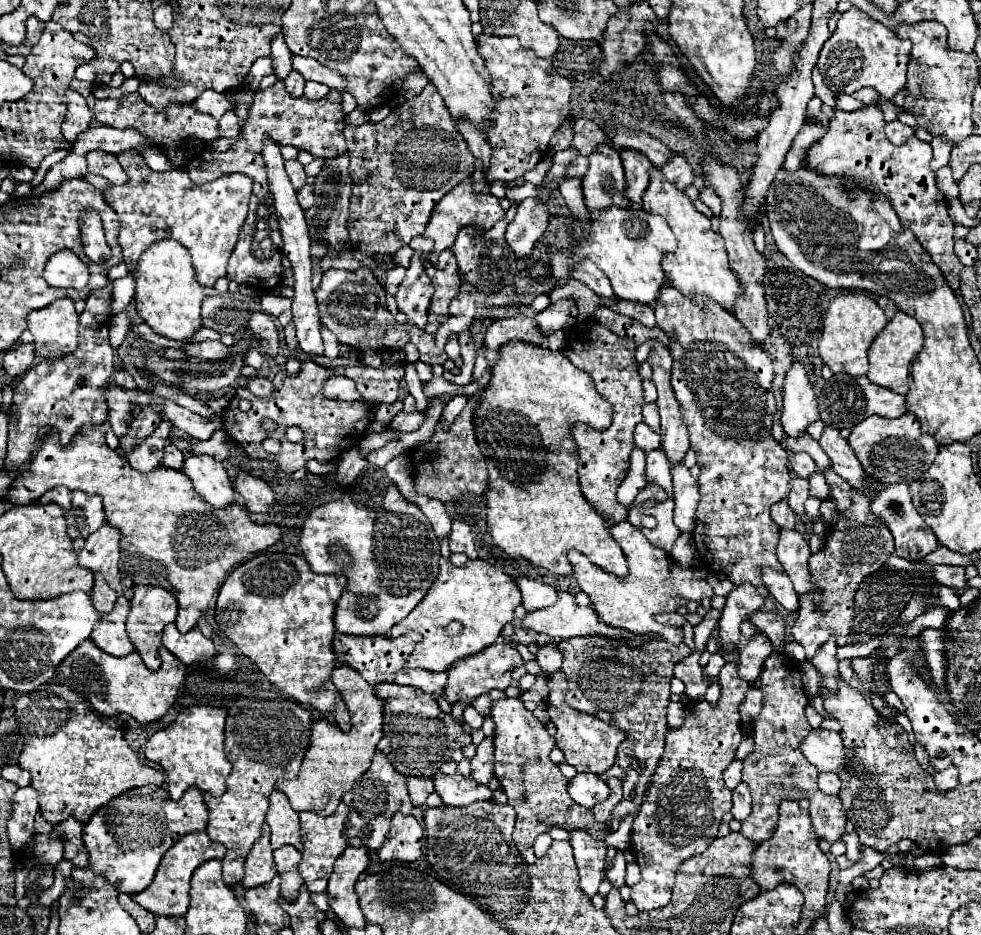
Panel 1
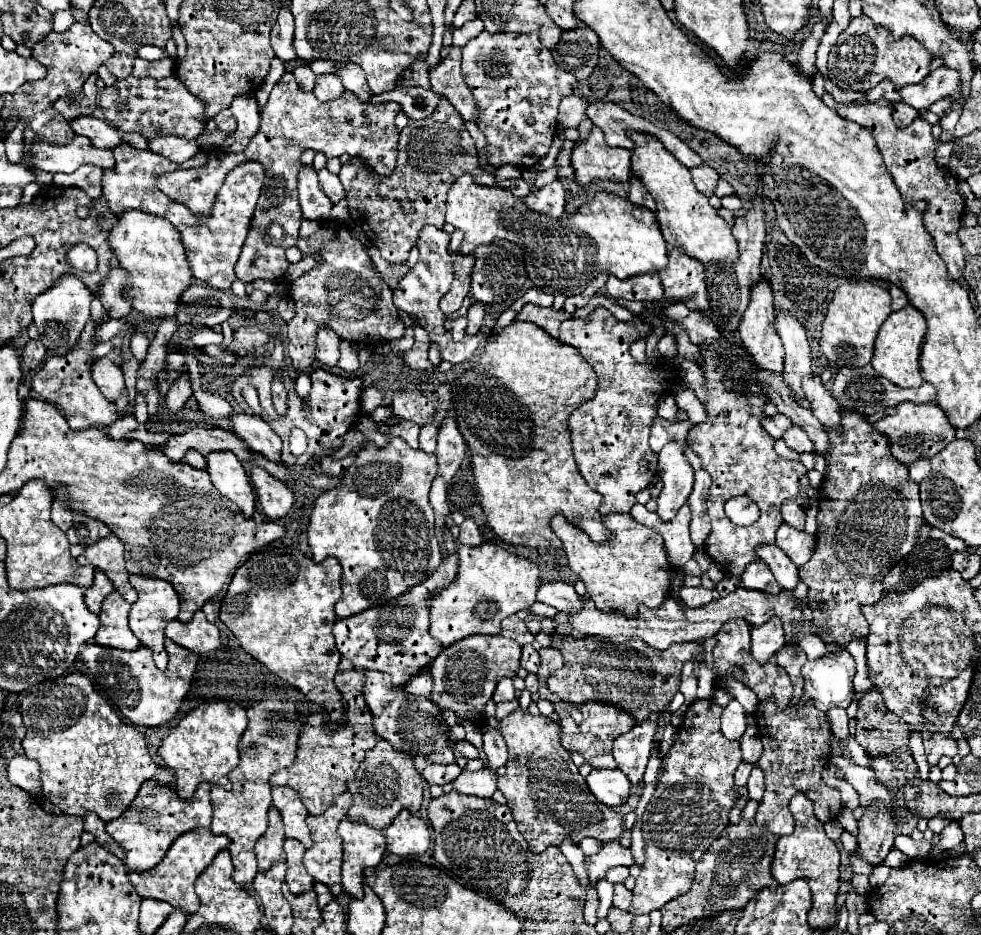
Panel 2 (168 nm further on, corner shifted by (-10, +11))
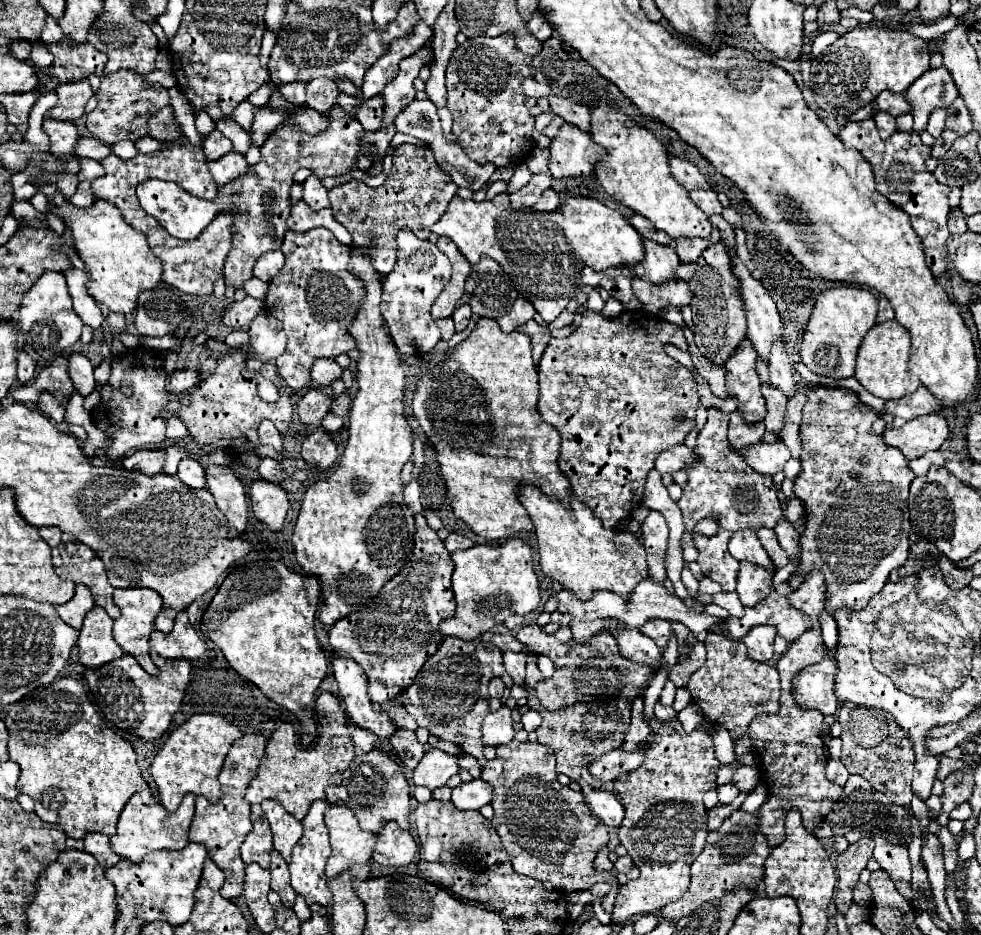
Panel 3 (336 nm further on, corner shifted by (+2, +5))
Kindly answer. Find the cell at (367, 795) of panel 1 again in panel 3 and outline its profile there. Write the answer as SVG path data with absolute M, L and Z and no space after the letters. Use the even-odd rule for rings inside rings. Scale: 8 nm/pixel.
M372 749L370 753L356 755L350 769L344 773L344 781L338 787L326 789L326 799L332 803L342 803L352 809L360 827L370 833L378 833L388 821L396 821L402 829L411 827L411 789L400 763L396 763L386 751Z

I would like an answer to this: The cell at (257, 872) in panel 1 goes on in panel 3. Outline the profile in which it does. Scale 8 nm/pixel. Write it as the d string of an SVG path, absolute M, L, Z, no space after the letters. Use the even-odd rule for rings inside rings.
M252 805L252 823L254 829L246 835L240 853L242 853L242 861L246 865L258 863L260 867L270 865L270 851L272 851L272 833L270 833L270 825L268 819L264 817L260 805Z

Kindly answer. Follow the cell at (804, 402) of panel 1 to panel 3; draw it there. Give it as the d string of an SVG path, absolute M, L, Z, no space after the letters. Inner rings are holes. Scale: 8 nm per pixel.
M732 251L732 269L740 279L740 291L748 309L748 339L756 347L758 355L768 363L770 349L776 341L784 337L784 319L778 313L778 307L770 293L760 281L756 281L746 265Z

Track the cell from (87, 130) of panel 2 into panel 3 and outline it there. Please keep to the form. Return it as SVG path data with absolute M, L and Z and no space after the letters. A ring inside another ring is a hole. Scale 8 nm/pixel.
M44 119L44 131L50 135L50 153L58 163L68 163L72 161L72 157L76 157L74 149L78 145L80 133L72 121Z

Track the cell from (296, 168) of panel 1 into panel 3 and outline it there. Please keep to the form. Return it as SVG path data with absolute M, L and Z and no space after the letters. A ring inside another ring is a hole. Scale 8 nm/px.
M300 199L298 203L292 205L290 217L288 217L288 227L292 231L298 231L298 233L304 233L304 231L310 231L310 229L316 229L316 227L326 227L336 235L338 241L352 245L350 233L332 217L330 209L312 211L312 209L308 209L308 203L304 199Z

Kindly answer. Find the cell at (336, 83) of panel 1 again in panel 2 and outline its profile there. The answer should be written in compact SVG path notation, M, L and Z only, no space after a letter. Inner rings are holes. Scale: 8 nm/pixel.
M344 63L342 69L338 71L338 75L342 77L344 87L348 91L352 91L354 95L358 95L358 99L362 103L366 103L372 97L372 91L370 91L370 87L368 87L368 83L364 79L364 71L360 71L360 67L356 67L352 63Z

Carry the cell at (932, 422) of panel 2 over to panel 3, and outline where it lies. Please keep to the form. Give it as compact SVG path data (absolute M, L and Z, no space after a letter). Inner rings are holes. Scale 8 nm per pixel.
M940 413L914 417L904 427L886 429L882 435L884 443L900 449L908 461L924 455L926 451L940 449L946 437L948 437L948 423Z

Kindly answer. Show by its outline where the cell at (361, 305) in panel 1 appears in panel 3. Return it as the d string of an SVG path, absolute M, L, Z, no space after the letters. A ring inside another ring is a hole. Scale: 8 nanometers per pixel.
M310 229L308 233L292 233L288 231L282 243L282 253L286 257L286 265L282 271L270 281L268 295L264 299L266 311L274 315L286 331L288 345L286 351L276 357L276 369L284 383L292 389L304 389L312 383L310 367L314 359L318 357L330 357L334 359L340 353L348 353L356 349L356 341L348 337L348 325L356 319L356 313L364 299L364 283L356 279L352 273L348 273L348 261L350 261L350 247L342 245L328 229Z

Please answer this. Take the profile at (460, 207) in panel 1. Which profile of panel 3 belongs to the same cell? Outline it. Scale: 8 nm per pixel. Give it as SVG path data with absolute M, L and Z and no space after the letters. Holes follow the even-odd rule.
M498 193L494 199L486 201L474 201L474 199L462 199L454 197L448 203L448 209L438 219L438 223L432 227L436 235L450 237L458 251L476 265L480 255L488 255L494 261L498 261L504 271L512 277L512 283L520 297L528 299L536 311L544 317L546 323L554 321L568 305L568 293L576 295L580 289L580 273L584 267L592 267L596 271L608 269L608 267L634 267L636 263L644 261L644 243L638 231L618 213L602 205L598 199L592 197L572 197L562 207L558 207L552 213L534 211L534 209L512 209L508 201L508 193Z

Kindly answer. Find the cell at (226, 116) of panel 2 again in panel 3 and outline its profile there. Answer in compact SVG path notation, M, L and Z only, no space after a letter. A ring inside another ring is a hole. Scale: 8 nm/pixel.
M214 129L204 141L204 153L208 159L218 159L226 155L230 149L232 149L232 143L218 129Z

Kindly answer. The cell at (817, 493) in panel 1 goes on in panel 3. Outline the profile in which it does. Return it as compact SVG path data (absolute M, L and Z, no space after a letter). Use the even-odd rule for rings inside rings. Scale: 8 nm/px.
M776 441L774 445L756 443L752 447L742 447L740 453L744 453L744 459L752 469L764 475L774 475L782 471L786 461L790 459L790 451L782 441Z

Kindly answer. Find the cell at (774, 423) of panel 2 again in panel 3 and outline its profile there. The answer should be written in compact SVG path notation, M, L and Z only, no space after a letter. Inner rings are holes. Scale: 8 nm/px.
M734 411L730 413L730 429L728 429L728 441L732 449L740 449L744 445L754 445L762 441L762 435L766 433L764 423L758 421L752 425L750 421L744 421L744 413Z

